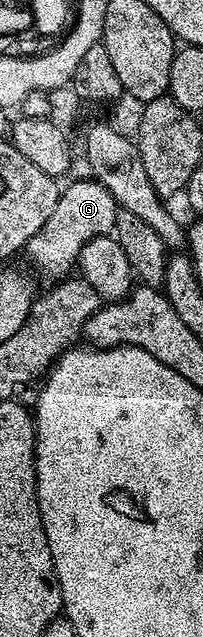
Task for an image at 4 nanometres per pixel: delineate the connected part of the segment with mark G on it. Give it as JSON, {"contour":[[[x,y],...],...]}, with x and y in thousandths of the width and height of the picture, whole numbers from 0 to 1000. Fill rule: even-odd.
{"contour":[[[365,284],[330,297],[320,292],[291,301],[276,331],[256,331],[236,350],[217,350],[217,356],[177,363],[177,369],[158,369],[118,392],[123,402],[148,402],[153,413],[217,433],[266,435],[246,438],[320,436],[379,418],[414,381],[433,381],[463,372],[557,367],[581,339],[581,314],[488,284]]]}

